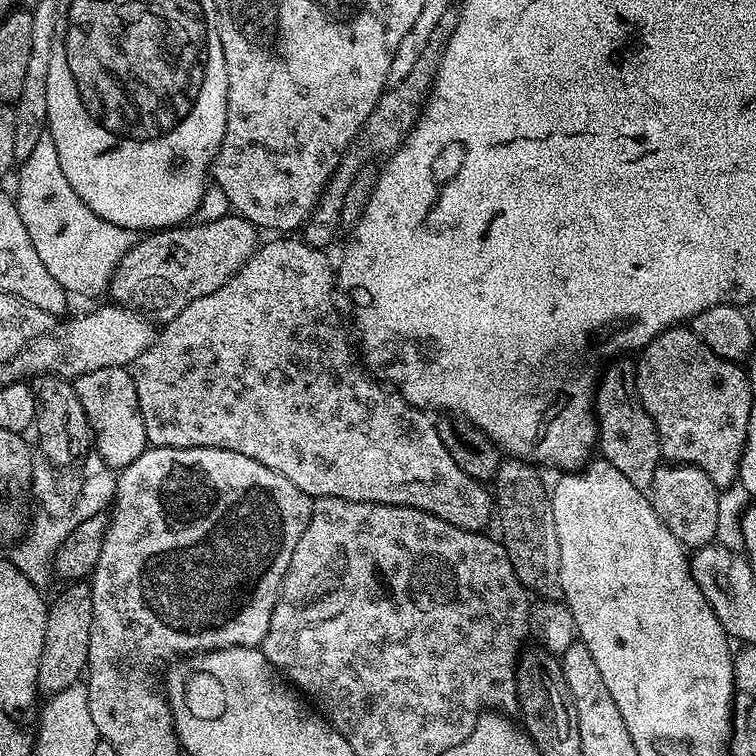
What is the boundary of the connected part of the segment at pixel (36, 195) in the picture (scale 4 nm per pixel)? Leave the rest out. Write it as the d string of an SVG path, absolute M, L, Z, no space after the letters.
M45 134L42 138L38 138L34 150L30 153L30 158L22 161L18 168L18 187L14 193L16 208L20 212L22 222L26 226L26 234L30 234L30 242L34 242L34 250L38 250L38 258L42 258L42 266L46 266L46 270L50 270L50 275L56 279L58 286L62 286L64 291L76 296L100 296L109 291L112 283L112 272L118 265L120 259L132 249L136 243L138 236L131 228L119 228L116 224L111 224L103 220L98 214L94 214L90 210L90 206L86 206L86 202L82 202L82 198L78 198L78 194L74 190L74 186L70 186L70 182L66 182L66 174L62 174L62 166L58 162L58 150L54 146L51 135Z

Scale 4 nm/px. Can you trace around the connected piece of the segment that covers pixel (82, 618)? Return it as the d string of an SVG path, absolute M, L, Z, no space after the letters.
M72 582L60 592L56 601L46 608L46 630L44 631L44 649L36 669L37 689L48 692L49 697L58 695L71 684L77 683L85 675L90 654L90 630L92 629L92 585L88 582Z

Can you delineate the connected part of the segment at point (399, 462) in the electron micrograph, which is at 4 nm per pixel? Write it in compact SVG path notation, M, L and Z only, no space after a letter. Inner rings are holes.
M272 238L247 260L228 281L214 294L206 294L206 298L198 298L198 302L190 302L182 314L167 321L164 328L155 333L151 346L130 366L132 381L138 394L140 413L144 423L144 433L148 444L153 448L221 448L242 454L246 458L254 458L262 466L282 474L298 490L302 490L309 498L333 496L343 500L361 500L367 504L396 504L400 508L419 508L421 512L429 512L455 528L467 532L480 532L494 516L494 500L483 483L458 470L458 462L450 458L450 450L442 442L436 429L436 420L425 409L415 408L407 404L400 393L383 383L375 384L366 371L363 363L352 361L352 344L348 341L348 332L344 329L344 320L336 309L334 291L334 264L328 261L328 252L319 248L311 248L300 238ZM244 340L324 340L324 348L248 348Z

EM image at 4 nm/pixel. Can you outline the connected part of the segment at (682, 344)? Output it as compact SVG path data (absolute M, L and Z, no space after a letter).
M677 326L668 328L664 332L658 333L650 343L639 353L640 361L637 359L634 364L636 377L636 392L640 395L642 406L650 414L650 418L656 427L656 433L660 435L660 454L665 461L674 464L693 464L696 468L701 468L716 484L717 489L728 490L737 483L740 475L740 455L744 452L744 443L748 437L748 423L750 422L750 410L754 407L754 394L748 385L748 378L745 369L739 363L724 360L710 346L706 346L695 336L691 327Z

